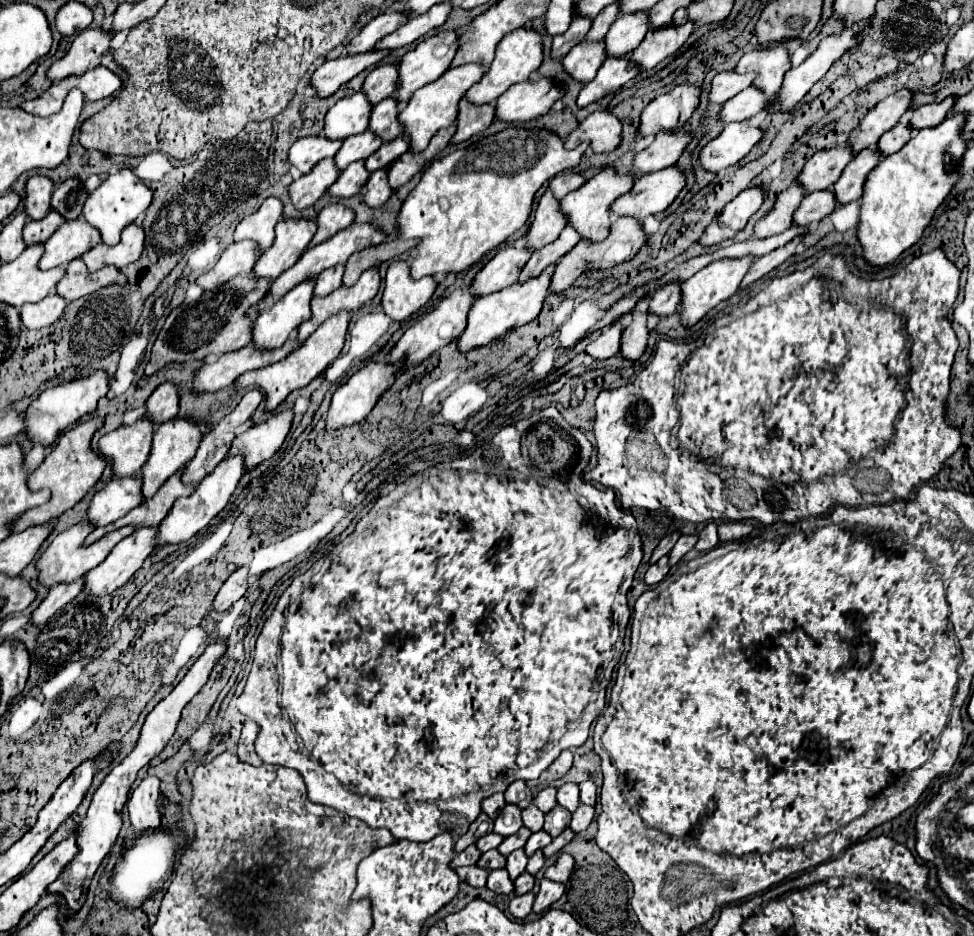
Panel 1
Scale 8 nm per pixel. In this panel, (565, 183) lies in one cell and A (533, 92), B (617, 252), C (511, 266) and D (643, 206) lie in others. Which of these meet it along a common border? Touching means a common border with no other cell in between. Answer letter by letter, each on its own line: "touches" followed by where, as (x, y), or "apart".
A: apart
B: apart
C: apart
D: apart

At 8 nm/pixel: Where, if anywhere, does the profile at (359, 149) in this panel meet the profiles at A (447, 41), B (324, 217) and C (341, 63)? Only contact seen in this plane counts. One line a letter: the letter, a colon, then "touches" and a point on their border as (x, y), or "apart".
A: apart
B: apart
C: apart

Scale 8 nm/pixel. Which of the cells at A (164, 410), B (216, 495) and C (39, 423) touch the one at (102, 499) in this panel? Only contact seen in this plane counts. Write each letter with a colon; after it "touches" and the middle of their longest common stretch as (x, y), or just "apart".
A: apart
B: apart
C: apart

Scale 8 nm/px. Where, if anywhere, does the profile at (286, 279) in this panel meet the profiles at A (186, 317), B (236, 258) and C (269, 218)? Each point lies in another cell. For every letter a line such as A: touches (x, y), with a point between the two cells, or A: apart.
A: touches (258, 301)
B: apart
C: apart

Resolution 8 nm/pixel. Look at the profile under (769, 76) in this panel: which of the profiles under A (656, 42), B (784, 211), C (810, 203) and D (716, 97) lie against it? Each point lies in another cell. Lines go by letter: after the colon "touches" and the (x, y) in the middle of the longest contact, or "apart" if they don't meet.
A: apart
B: apart
C: apart
D: touches (747, 72)

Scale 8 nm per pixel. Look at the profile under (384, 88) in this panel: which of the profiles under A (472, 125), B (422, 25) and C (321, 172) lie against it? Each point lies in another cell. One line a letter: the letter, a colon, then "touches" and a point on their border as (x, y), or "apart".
A: apart
B: apart
C: apart

